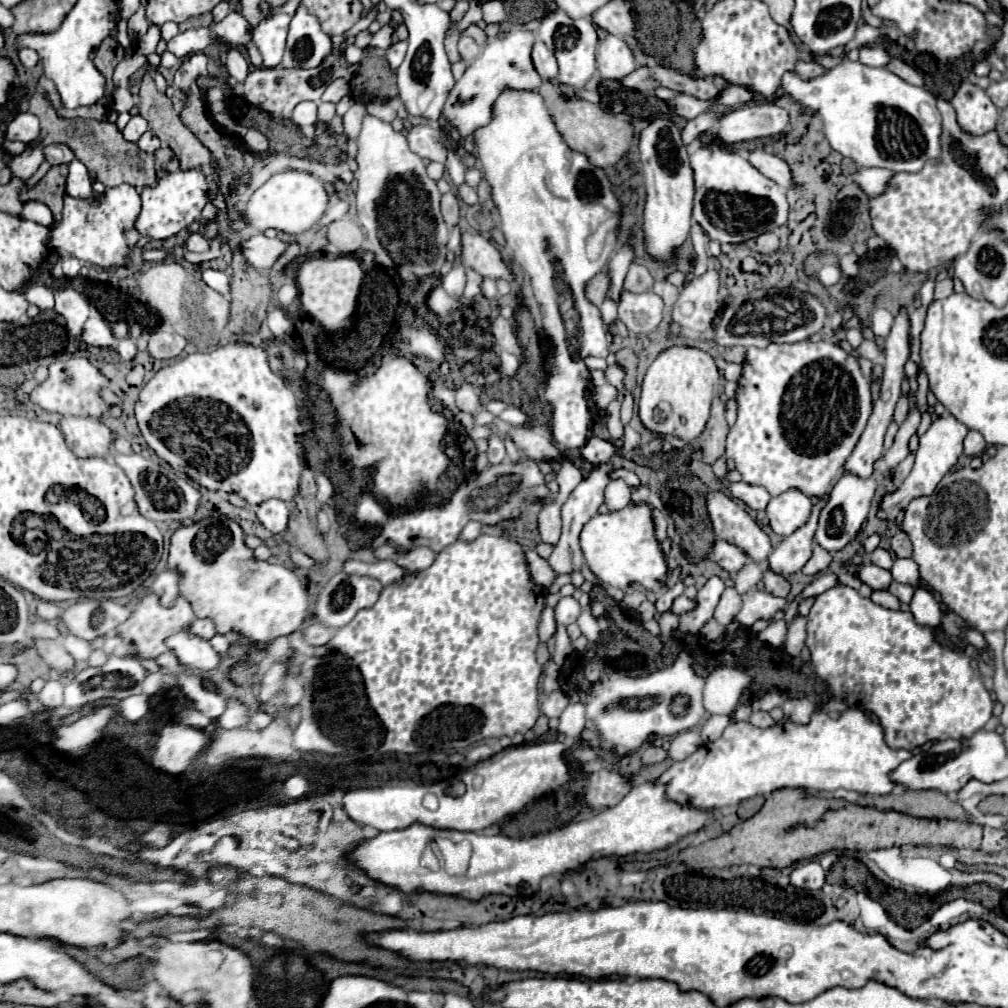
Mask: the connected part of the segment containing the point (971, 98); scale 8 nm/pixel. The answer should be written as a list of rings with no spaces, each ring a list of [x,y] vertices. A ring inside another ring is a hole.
[[[963,82],[955,92],[951,106],[957,114],[957,124],[969,136],[981,136],[995,128],[999,120],[999,108],[985,96],[985,90]]]

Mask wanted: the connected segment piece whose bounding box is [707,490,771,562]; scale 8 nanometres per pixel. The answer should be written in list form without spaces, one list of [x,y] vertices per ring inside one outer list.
[[[715,490],[707,494],[707,512],[713,524],[713,534],[719,540],[735,544],[751,560],[765,562],[771,552],[769,536],[755,524],[755,520],[741,510],[733,498]]]

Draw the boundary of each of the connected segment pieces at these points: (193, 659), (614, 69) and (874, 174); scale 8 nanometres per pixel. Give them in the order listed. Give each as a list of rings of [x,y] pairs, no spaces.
[[[177,632],[165,640],[165,646],[175,654],[175,658],[197,670],[213,670],[219,664],[219,654],[211,648],[209,642],[191,634],[191,632]]]
[[[607,34],[597,42],[595,60],[597,60],[599,74],[605,80],[621,80],[623,76],[635,70],[633,52],[621,38],[613,34]]]
[[[857,168],[851,174],[851,180],[855,184],[859,184],[859,188],[869,196],[881,196],[889,184],[889,180],[893,178],[895,172],[891,172],[889,168]]]

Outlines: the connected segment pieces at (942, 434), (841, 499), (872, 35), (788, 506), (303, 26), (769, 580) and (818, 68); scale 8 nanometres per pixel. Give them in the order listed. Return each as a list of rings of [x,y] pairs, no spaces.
[[[943,414],[943,416],[937,416],[929,430],[919,438],[919,450],[915,452],[915,464],[913,464],[913,470],[911,474],[905,478],[905,482],[893,490],[893,492],[885,492],[879,508],[877,508],[877,518],[879,520],[895,520],[897,514],[915,498],[921,498],[921,496],[931,496],[935,486],[939,484],[939,480],[957,464],[961,452],[963,452],[963,440],[967,436],[969,428],[961,422],[957,422],[951,414]]]
[[[843,470],[843,474],[837,478],[837,482],[833,484],[833,488],[829,492],[829,500],[821,508],[819,526],[817,526],[817,532],[815,532],[817,544],[821,544],[827,552],[835,552],[835,550],[845,548],[855,538],[861,524],[865,522],[865,518],[869,514],[869,508],[871,508],[871,500],[875,496],[877,488],[879,488],[877,478],[873,478],[873,476],[857,478],[851,472]]]
[[[865,28],[865,30],[856,30],[855,36],[849,43],[845,45],[843,55],[846,56],[848,52],[854,48],[874,44],[877,36],[879,36],[879,30],[871,30],[871,28]]]
[[[789,490],[783,492],[781,496],[771,498],[767,506],[769,526],[777,536],[793,534],[809,520],[809,514],[811,514],[811,500],[797,490]]]
[[[299,4],[293,18],[291,18],[291,24],[289,24],[287,48],[285,48],[281,66],[283,68],[315,68],[329,54],[329,48],[331,48],[331,36],[321,30],[317,16],[309,14],[307,8],[303,4]]]
[[[769,568],[763,574],[763,582],[765,582],[765,590],[771,592],[773,596],[783,596],[785,598],[789,594],[789,580],[785,576],[769,572]]]
[[[798,58],[797,61],[800,62],[796,67],[796,71],[798,75],[804,80],[815,79],[817,77],[824,75],[828,71],[815,61],[804,62],[800,58]]]

